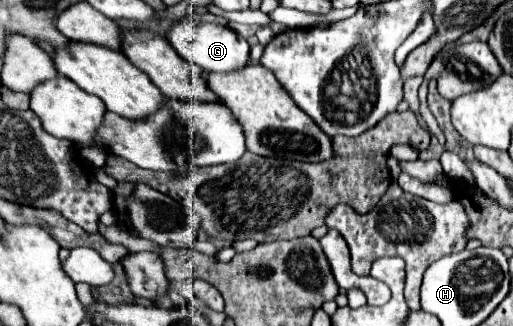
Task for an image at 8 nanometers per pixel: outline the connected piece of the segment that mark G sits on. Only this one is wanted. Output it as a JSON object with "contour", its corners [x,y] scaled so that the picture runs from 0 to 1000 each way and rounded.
{"contour":[[[359,55],[327,86],[324,123],[335,135],[335,147],[374,190],[378,202],[402,215],[402,221],[452,221],[456,209],[472,209],[483,196],[483,129],[464,98],[448,92],[444,80],[409,74],[409,67],[382,67],[378,55]]]}

